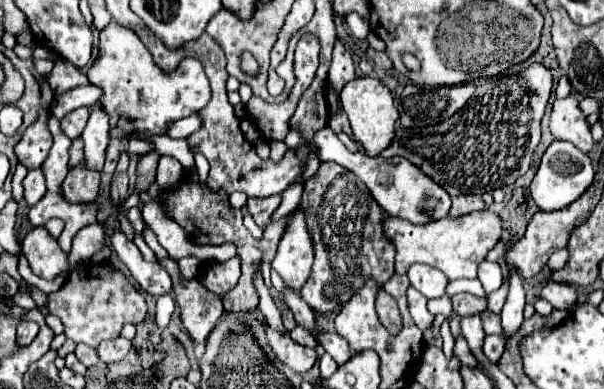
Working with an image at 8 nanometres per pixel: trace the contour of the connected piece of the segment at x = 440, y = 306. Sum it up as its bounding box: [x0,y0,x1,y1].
[427,295,454,318]

